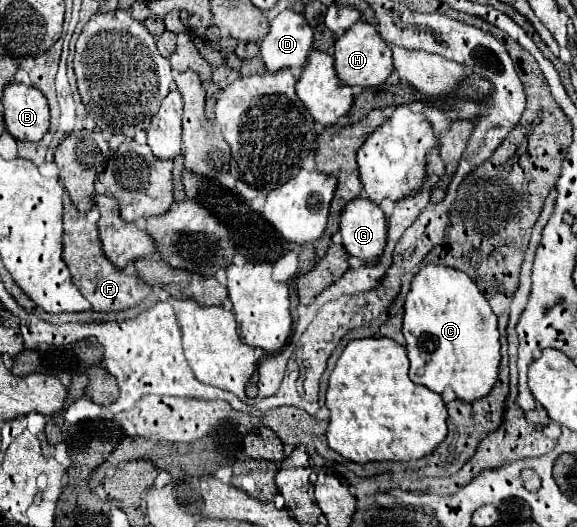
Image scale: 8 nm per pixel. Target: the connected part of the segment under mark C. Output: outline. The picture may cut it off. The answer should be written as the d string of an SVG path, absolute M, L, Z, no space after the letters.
M441 263L421 267L405 299L403 335L411 381L435 393L453 389L459 399L475 401L497 381L501 359L497 317L477 285L459 269Z

